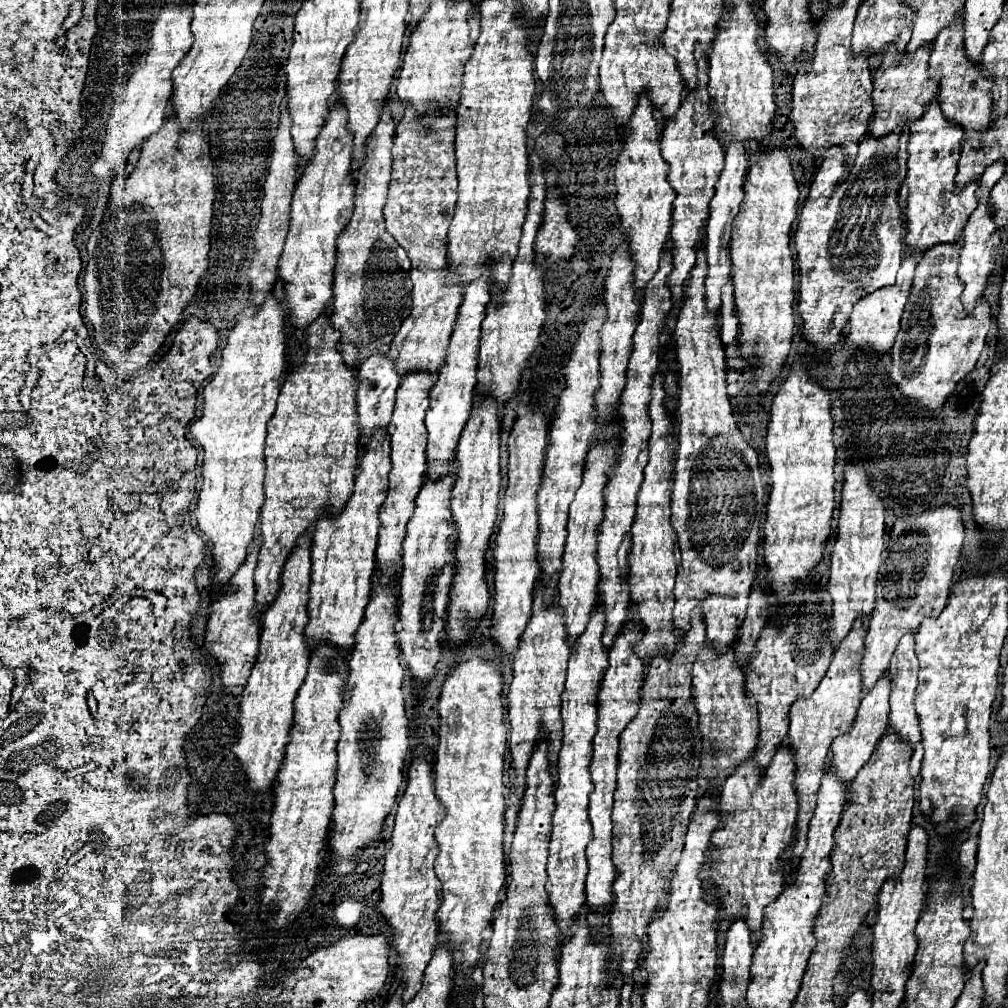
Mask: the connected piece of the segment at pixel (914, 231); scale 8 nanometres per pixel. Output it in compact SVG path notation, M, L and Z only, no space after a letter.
M939 103L927 105L927 111L921 119L913 121L911 139L907 145L907 209L905 209L905 223L907 235L905 245L907 249L927 251L927 247L935 247L937 243L959 243L965 223L969 215L977 209L975 189L977 183L969 183L961 193L955 193L955 175L957 175L957 161L963 143L963 131L949 123Z

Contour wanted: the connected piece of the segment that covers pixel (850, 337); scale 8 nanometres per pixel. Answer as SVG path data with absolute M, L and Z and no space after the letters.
M907 253L901 269L897 273L897 281L891 287L883 287L879 291L875 291L873 295L861 299L851 313L851 319L845 327L845 337L847 337L847 345L851 349L859 349L859 351L873 351L877 355L885 355L891 351L895 337L899 333L899 321L905 309L905 303L909 299L909 291L911 291L911 283L913 283L913 271L917 265L917 255L915 253Z

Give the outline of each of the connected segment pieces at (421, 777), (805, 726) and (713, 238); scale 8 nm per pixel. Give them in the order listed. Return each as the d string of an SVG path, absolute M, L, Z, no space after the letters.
M423 747L415 751L419 757L415 757L409 769L409 783L397 807L395 827L391 835L391 849L385 853L385 865L381 877L381 901L377 903L377 911L385 917L387 925L391 927L393 945L397 951L397 977L399 983L405 985L401 995L405 1003L421 989L423 971L429 965L429 959L437 943L435 913L441 905L439 879L433 871L433 863L439 851L433 831L441 823L443 809L435 795L433 767L425 759L423 751L425 751Z
M857 619L853 623L853 629L849 631L849 635L841 641L839 649L833 655L833 661L823 677L823 681L819 683L819 687L815 689L815 693L809 699L799 699L797 703L793 703L789 719L789 735L785 739L785 745L791 747L795 751L795 793L797 793L797 823L795 823L795 845L791 851L791 873L797 873L803 849L807 845L807 827L809 821L813 817L813 811L817 807L817 791L821 787L821 775L825 771L825 759L829 753L829 747L833 743L835 737L845 735L851 731L853 719L857 715L857 707L863 699L863 691L861 691L861 675L859 675L859 663L863 657L863 649L865 649L865 623L863 619Z
M727 143L725 145L725 167L719 175L717 181L717 191L715 197L711 201L711 215L709 215L709 223L707 223L707 277L705 277L705 297L709 303L709 309L717 311L717 315L721 315L721 287L729 281L729 239L731 239L731 227L733 227L733 219L739 213L741 201L743 201L743 181L745 175L749 171L749 163L747 163L747 153L745 153L745 145L743 143Z

